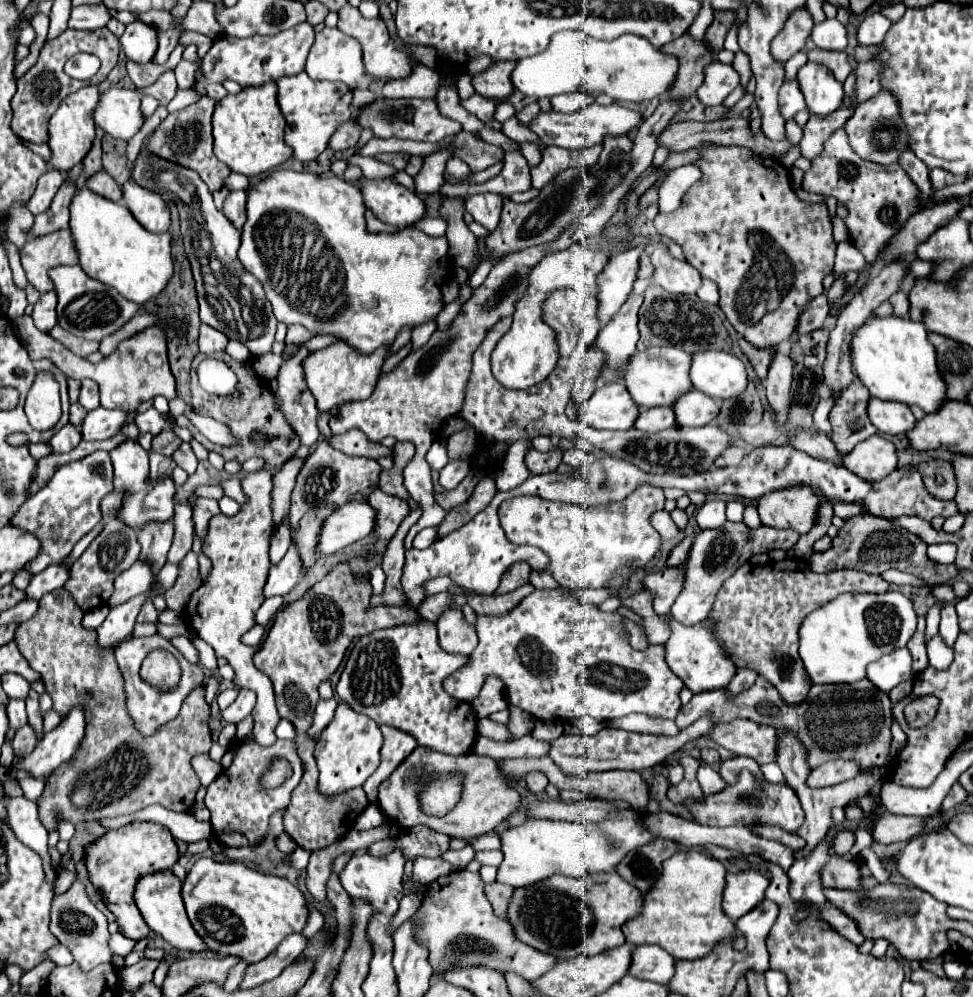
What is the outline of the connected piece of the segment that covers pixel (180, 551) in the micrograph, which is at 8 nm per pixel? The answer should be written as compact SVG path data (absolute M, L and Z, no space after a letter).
M183 501L175 507L175 535L173 535L173 545L169 551L169 561L179 563L193 545L193 501Z

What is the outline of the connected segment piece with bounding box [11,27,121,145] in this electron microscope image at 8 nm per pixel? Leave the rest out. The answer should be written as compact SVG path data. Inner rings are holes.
M67 29L63 35L59 35L57 39L51 39L45 43L45 47L41 49L39 53L39 59L37 63L17 81L17 93L11 101L11 107L13 107L13 131L23 139L23 141L29 141L29 143L47 143L49 139L49 133L47 133L47 127L49 127L49 119L51 115L57 111L59 103L73 91L81 89L81 87L87 87L87 85L99 85L107 75L109 71L115 67L117 63L117 57L119 57L119 39L107 29L93 29L93 31L77 31L77 29ZM75 53L91 53L91 55L97 55L99 61L101 61L101 67L97 71L97 75L93 79L87 79L87 81L77 81L77 79L71 79L69 75L65 75L63 71L63 65L65 61L75 55Z

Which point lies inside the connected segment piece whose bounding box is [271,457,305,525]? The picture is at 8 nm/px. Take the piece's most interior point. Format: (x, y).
(283, 481)

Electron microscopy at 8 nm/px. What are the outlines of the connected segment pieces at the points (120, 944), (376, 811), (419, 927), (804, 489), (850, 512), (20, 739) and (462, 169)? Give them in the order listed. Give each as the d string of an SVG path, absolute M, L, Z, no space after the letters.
M120 932L112 934L109 940L110 949L114 953L121 955L123 957L125 957L132 951L135 944L135 941L126 938Z
M369 805L361 815L359 819L355 821L355 829L357 831L369 831L369 829L375 829L379 825L383 825L387 821L385 813L379 809L379 805Z
M469 871L455 873L453 877L437 879L429 885L429 895L423 899L421 907L411 917L411 921L415 923L415 941L429 951L429 963L431 963L435 975L443 975L443 973L451 971L455 965L459 965L459 967L489 967L499 973L511 971L511 973L517 973L519 977L523 977L525 981L539 979L557 963L557 959L553 955L543 955L541 951L535 951L533 947L527 947L525 943L519 943L511 931L511 925L505 919L499 919L493 915L491 903L487 901L483 887L485 887L485 883L481 881L479 873L469 873Z
M791 485L757 499L757 511L763 525L795 529L797 533L807 533L813 527L817 505L819 501L807 485Z
M835 501L833 503L833 511L841 519L849 519L849 517L855 517L855 515L865 513L865 509L859 503L845 503L845 501Z
M31 725L21 727L21 729L15 733L15 739L13 739L13 743L11 743L15 757L25 755L27 751L33 751L35 745L37 745L37 733L35 733L35 729L33 729Z
M449 159L447 167L445 167L445 175L451 175L449 183L459 183L463 177L467 177L469 167L465 161L457 161L457 159Z

